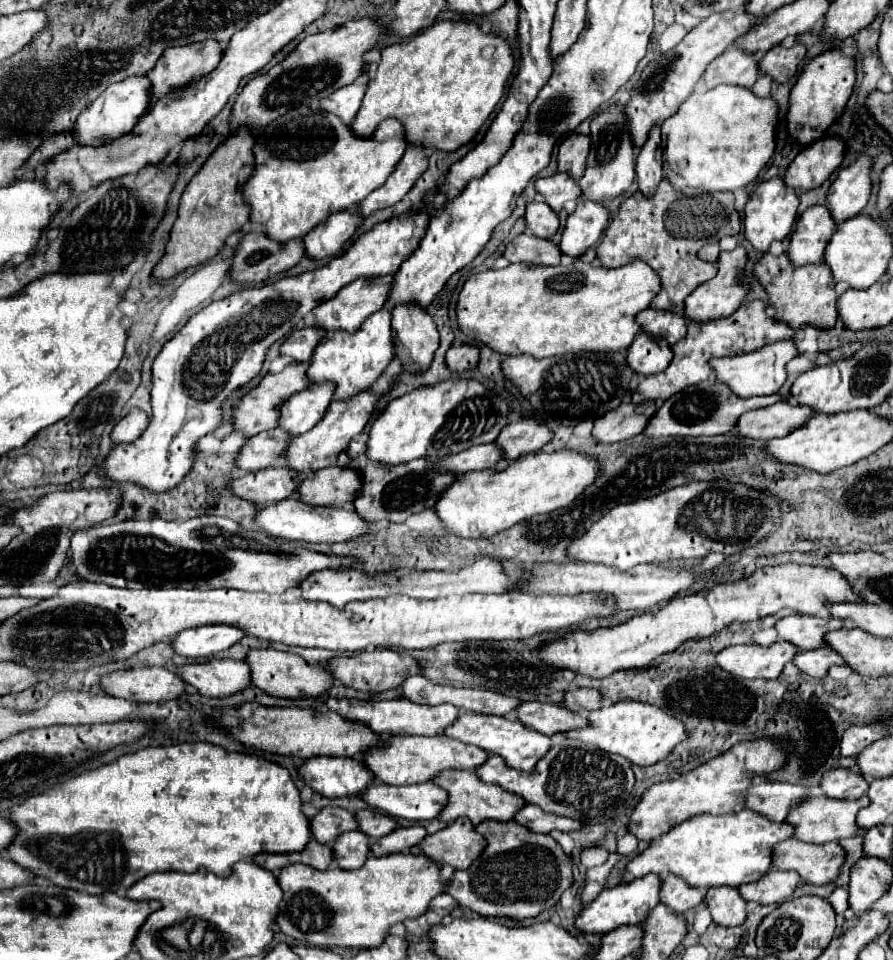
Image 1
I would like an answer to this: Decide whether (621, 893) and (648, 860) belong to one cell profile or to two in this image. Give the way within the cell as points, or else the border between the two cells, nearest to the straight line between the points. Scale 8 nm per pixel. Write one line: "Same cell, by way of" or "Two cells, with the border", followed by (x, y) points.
Two cells, with the border (623, 881), (629, 882), (638, 879), (639, 877), (644, 877), (648, 874), (656, 874), (656, 876), (661, 875)

